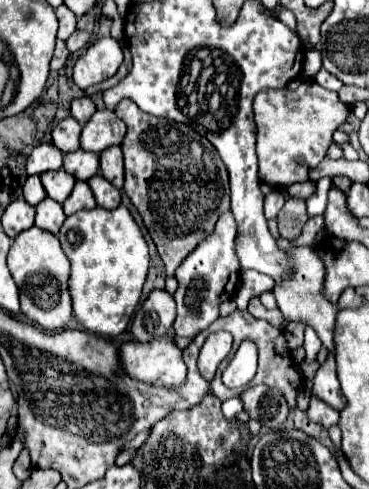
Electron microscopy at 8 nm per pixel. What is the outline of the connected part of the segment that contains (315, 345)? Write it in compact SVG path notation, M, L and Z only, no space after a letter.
M311 326L305 328L305 344L303 344L303 348L305 348L305 352L307 352L307 358L305 358L307 362L311 362L311 360L317 358L317 352L319 352L319 348L321 348L321 340L319 340L317 332L315 332Z

